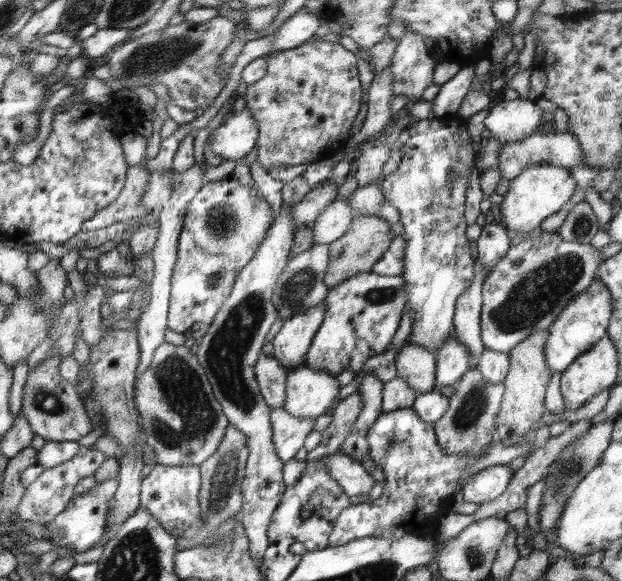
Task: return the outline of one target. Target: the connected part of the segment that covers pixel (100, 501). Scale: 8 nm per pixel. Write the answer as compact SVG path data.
M118 476L96 484L96 487L84 495L74 495L62 514L45 525L48 539L58 545L68 545L76 552L84 552L96 546L101 534L106 530L107 504L118 489Z

